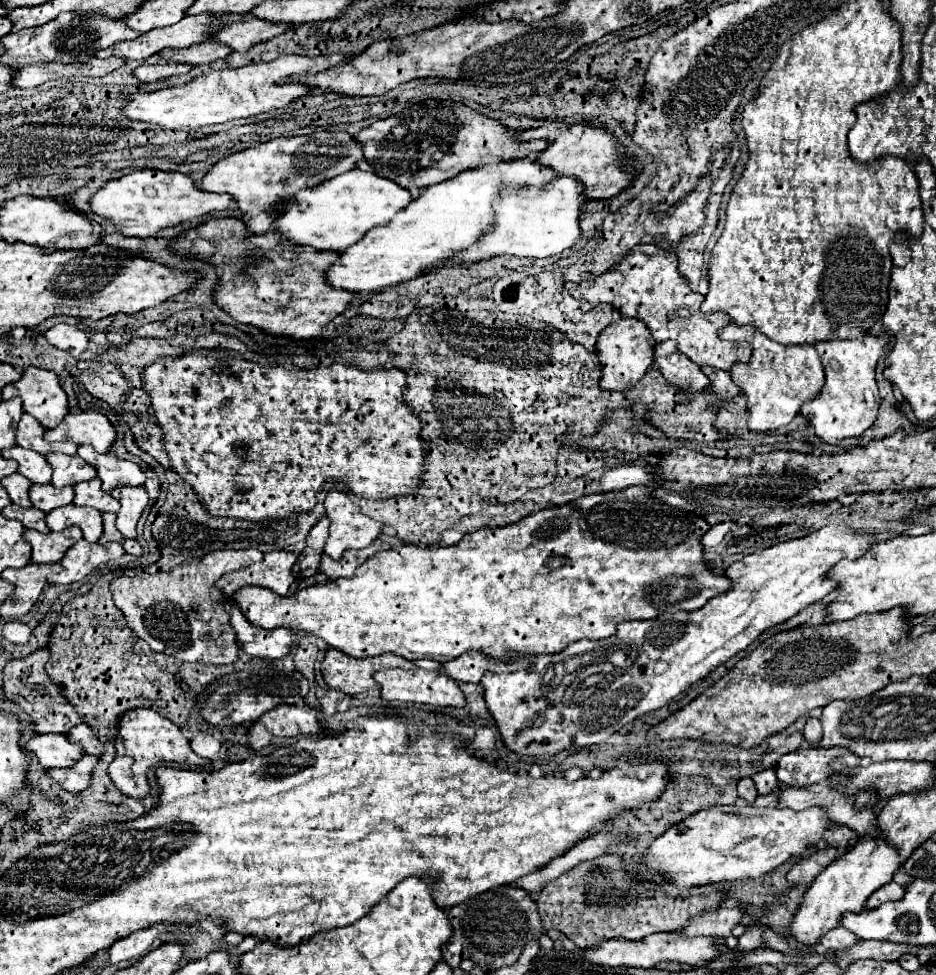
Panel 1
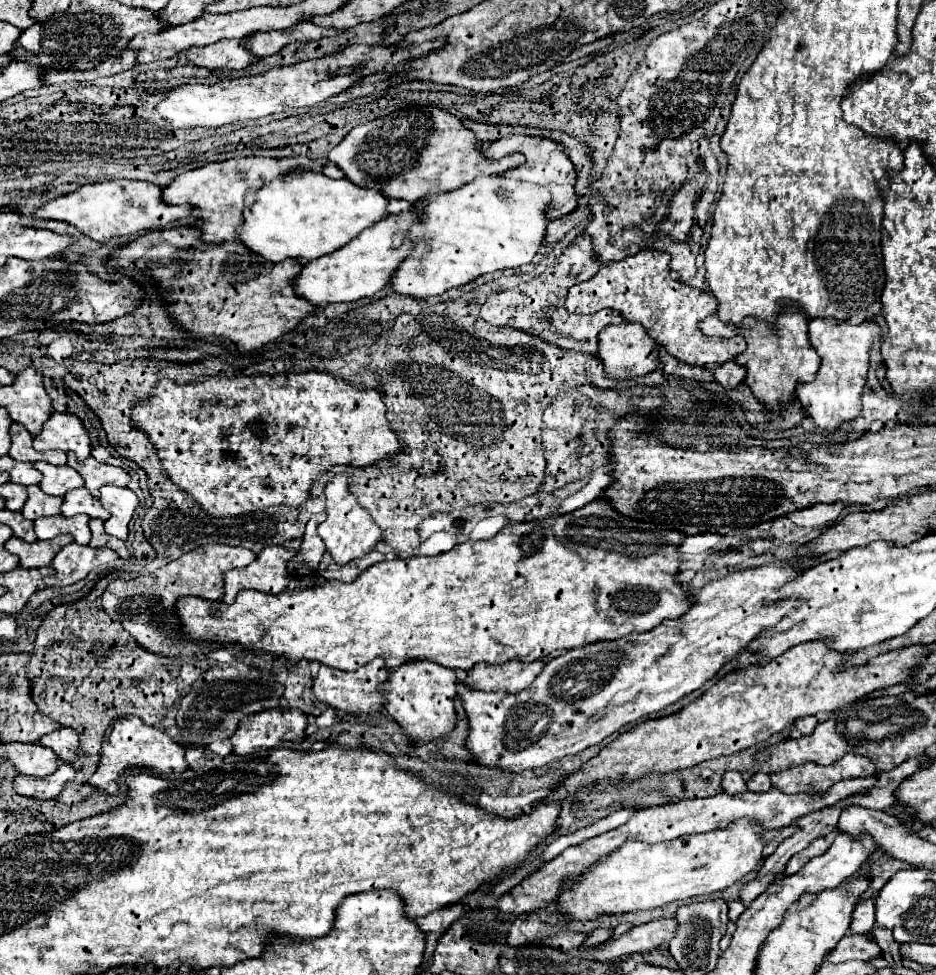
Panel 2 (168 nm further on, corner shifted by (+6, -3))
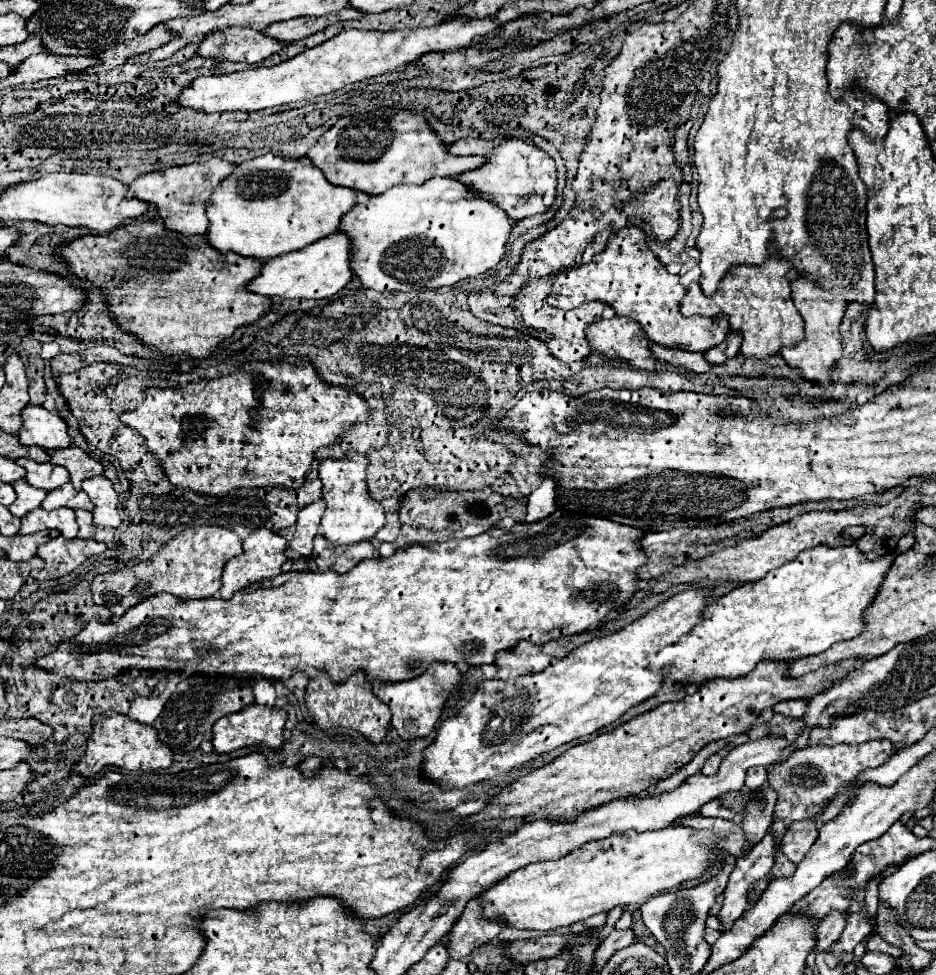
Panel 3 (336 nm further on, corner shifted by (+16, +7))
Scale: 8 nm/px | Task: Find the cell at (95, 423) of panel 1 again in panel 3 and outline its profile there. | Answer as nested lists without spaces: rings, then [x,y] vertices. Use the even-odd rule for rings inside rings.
[[[28,404],[22,410],[22,418],[24,418],[24,426],[18,432],[20,444],[40,446],[46,450],[68,448],[72,444],[66,422],[58,414],[48,412],[44,406]]]

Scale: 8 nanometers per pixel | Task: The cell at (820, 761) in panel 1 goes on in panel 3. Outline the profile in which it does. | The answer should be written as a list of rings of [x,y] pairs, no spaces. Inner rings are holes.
[[[872,740],[864,744],[836,744],[836,746],[808,746],[796,750],[784,764],[774,764],[768,770],[768,784],[778,792],[774,816],[796,822],[812,818],[820,804],[832,798],[844,784],[852,782],[864,768],[874,768],[886,762],[896,752],[888,740]]]

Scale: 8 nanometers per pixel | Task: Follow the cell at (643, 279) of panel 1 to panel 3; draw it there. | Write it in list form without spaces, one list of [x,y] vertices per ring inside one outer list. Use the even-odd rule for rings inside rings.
[[[622,228],[616,236],[610,238],[606,250],[596,254],[590,264],[564,270],[564,274],[560,274],[552,284],[548,302],[556,308],[572,310],[584,302],[600,300],[610,304],[618,316],[628,316],[642,324],[650,342],[668,348],[706,352],[724,342],[726,334],[730,332],[728,318],[684,318],[680,314],[680,300],[684,294],[686,288],[680,284],[680,276],[670,274],[660,264],[660,260],[646,244],[646,234],[640,228]]]

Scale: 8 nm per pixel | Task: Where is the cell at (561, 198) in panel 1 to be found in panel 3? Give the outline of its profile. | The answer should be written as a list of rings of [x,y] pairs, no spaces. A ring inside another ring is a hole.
[[[436,176],[424,184],[400,184],[388,188],[380,196],[356,204],[356,210],[344,216],[340,230],[352,238],[352,272],[362,280],[364,288],[378,292],[410,292],[452,286],[458,280],[474,278],[494,268],[506,254],[514,224],[516,220],[508,218],[500,206],[476,196],[476,192],[458,178]]]

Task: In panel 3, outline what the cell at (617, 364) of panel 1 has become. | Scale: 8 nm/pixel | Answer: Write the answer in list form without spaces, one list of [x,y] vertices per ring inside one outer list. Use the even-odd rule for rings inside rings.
[[[614,316],[610,320],[592,322],[586,328],[590,348],[610,360],[624,360],[640,370],[656,370],[656,360],[650,354],[650,342],[632,318]]]

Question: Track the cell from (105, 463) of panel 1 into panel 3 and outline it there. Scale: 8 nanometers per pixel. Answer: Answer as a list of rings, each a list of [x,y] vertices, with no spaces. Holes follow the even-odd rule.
[[[68,446],[64,450],[50,450],[48,454],[52,456],[50,458],[52,464],[60,464],[70,472],[70,482],[74,484],[76,490],[80,490],[80,484],[86,478],[104,474],[104,466],[98,460],[94,460],[92,456],[88,456],[82,448]]]

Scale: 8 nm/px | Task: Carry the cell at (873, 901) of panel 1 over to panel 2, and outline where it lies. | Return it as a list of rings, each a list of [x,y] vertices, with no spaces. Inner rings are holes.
[[[874,900],[870,904],[856,904],[852,912],[850,934],[868,934],[874,926]]]

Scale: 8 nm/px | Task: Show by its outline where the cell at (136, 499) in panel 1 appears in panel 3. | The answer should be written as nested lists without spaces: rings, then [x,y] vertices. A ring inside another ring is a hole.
[[[106,476],[88,478],[82,482],[82,490],[90,496],[94,502],[94,524],[98,526],[110,526],[118,528],[122,524],[116,506],[118,506],[118,492],[114,490],[112,482]]]

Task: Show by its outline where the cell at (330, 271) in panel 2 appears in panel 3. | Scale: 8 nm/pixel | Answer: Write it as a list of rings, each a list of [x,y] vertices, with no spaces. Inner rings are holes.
[[[334,232],[326,238],[320,238],[304,250],[288,252],[284,256],[272,258],[262,264],[260,276],[256,276],[248,290],[262,296],[278,296],[278,298],[330,298],[340,292],[346,284],[352,282],[354,274],[350,268],[350,246],[352,240],[344,232]]]

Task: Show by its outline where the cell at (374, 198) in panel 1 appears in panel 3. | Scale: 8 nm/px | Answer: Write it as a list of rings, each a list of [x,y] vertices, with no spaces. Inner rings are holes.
[[[268,152],[264,156],[252,158],[248,162],[242,162],[236,166],[236,170],[212,192],[206,212],[208,212],[208,242],[220,250],[220,252],[236,252],[242,256],[252,256],[258,260],[270,260],[286,252],[302,250],[310,242],[316,242],[328,234],[334,234],[340,230],[340,220],[346,212],[350,212],[356,206],[358,192],[352,188],[342,188],[330,184],[322,170],[312,164],[302,164],[296,158],[282,160],[276,154]]]

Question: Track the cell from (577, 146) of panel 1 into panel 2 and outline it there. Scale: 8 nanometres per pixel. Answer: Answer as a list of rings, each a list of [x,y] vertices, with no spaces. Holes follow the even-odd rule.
[[[514,134],[514,136],[508,136],[508,138],[500,138],[500,140],[496,140],[488,146],[482,146],[482,152],[486,154],[486,158],[504,158],[504,156],[510,156],[510,154],[516,154],[516,152],[526,156],[526,160],[516,170],[510,170],[506,176],[516,178],[516,180],[524,180],[524,182],[542,184],[550,190],[552,200],[550,200],[550,206],[546,210],[546,218],[556,220],[556,218],[562,218],[562,216],[570,214],[576,208],[576,200],[578,200],[576,192],[574,192],[576,172],[574,172],[572,162],[568,160],[568,156],[564,154],[560,144],[556,144],[552,140],[544,140],[544,138]]]

